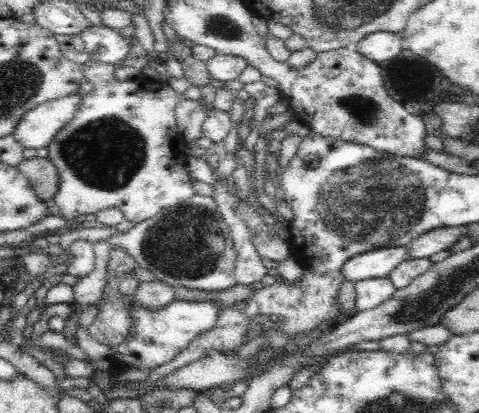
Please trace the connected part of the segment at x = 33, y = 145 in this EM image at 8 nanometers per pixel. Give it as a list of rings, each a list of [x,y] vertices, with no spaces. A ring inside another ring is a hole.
[[[72,93],[39,104],[22,116],[12,136],[23,149],[41,149],[56,137],[75,117],[83,96]]]

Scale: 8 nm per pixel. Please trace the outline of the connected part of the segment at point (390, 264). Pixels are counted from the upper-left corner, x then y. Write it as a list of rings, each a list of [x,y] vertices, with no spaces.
[[[405,246],[380,248],[349,259],[342,268],[344,280],[356,282],[369,278],[384,278],[401,263],[409,260]]]

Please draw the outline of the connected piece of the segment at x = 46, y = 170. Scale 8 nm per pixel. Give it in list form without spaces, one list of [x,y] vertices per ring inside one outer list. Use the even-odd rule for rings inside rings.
[[[48,158],[24,159],[17,169],[30,182],[41,202],[55,198],[59,186],[59,174],[56,166]]]

